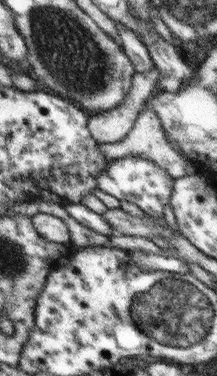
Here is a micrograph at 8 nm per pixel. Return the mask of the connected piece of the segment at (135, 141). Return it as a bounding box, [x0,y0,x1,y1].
[97,79,198,179]

